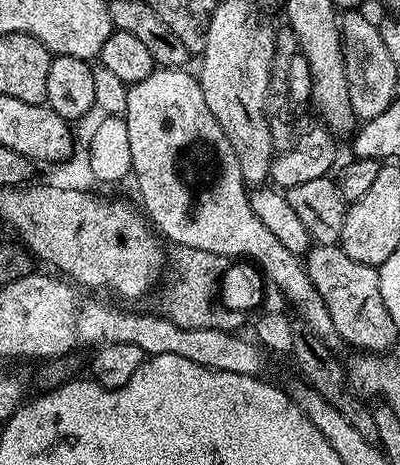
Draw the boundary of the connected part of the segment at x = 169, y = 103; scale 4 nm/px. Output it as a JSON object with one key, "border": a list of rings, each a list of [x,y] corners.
{"border":[[[155,68],[147,80],[132,83],[127,92],[127,108],[123,117],[131,143],[131,174],[134,179],[137,177],[140,205],[148,221],[166,239],[169,237],[171,241],[178,242],[178,247],[215,252],[226,260],[248,260],[256,264],[266,279],[276,283],[288,305],[293,310],[297,309],[296,317],[305,322],[329,350],[340,351],[343,343],[339,332],[335,332],[335,324],[331,324],[331,312],[327,312],[323,296],[319,296],[305,271],[304,261],[298,255],[287,252],[287,248],[283,248],[283,244],[279,244],[273,233],[259,221],[259,216],[255,216],[249,203],[250,191],[243,180],[243,172],[239,172],[239,156],[235,156],[231,140],[227,140],[223,128],[219,128],[219,120],[211,116],[211,108],[207,108],[207,100],[203,100],[200,81],[194,75],[192,78],[189,72],[185,68]]]}

